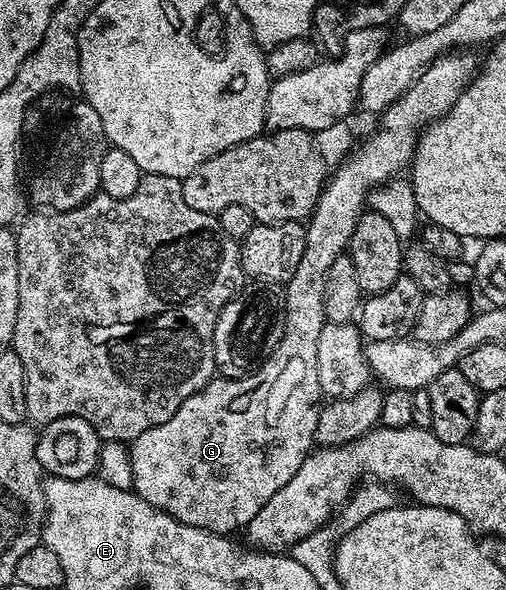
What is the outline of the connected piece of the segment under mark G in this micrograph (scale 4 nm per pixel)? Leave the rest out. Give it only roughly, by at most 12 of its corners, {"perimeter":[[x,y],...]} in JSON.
{"perimeter":[[434,60],[331,171],[284,331],[130,443],[131,489],[232,536],[314,449],[326,272],[478,73]]}

